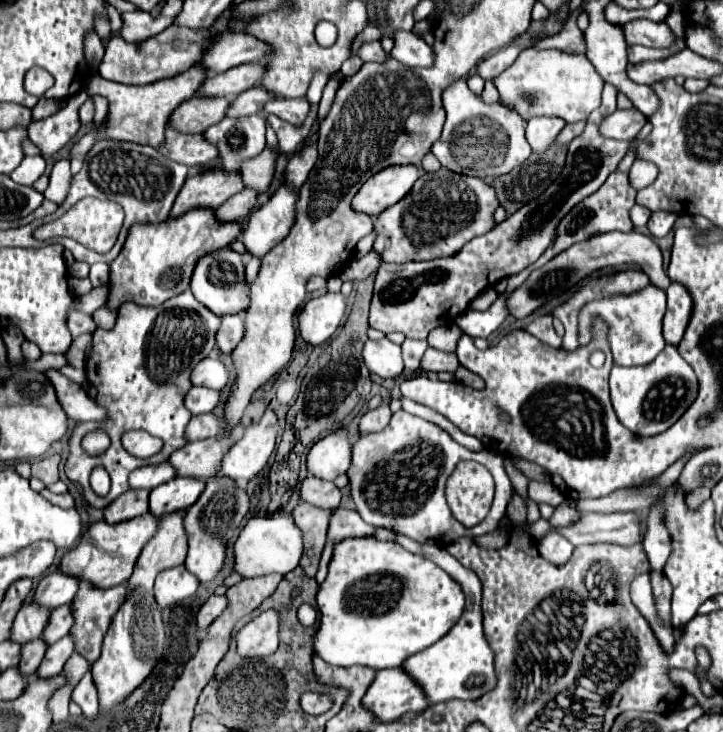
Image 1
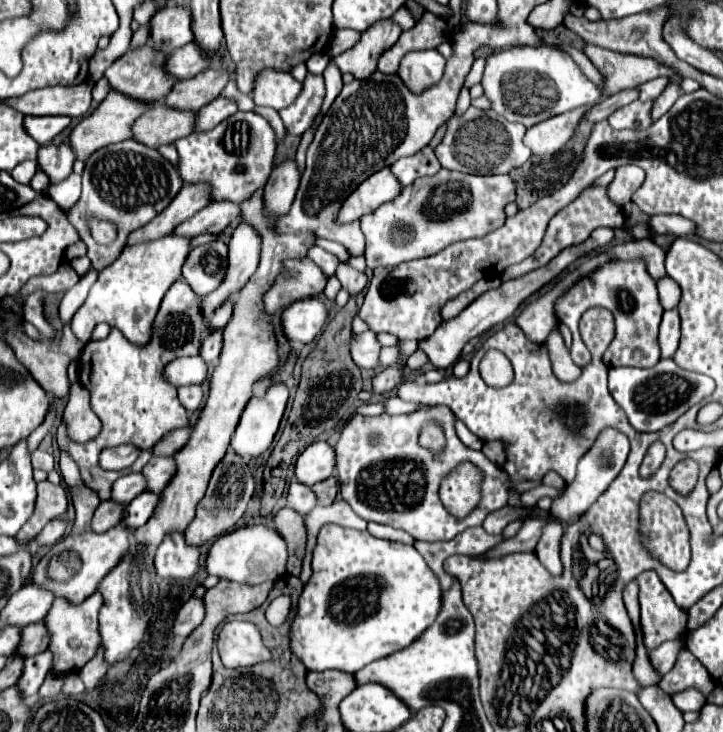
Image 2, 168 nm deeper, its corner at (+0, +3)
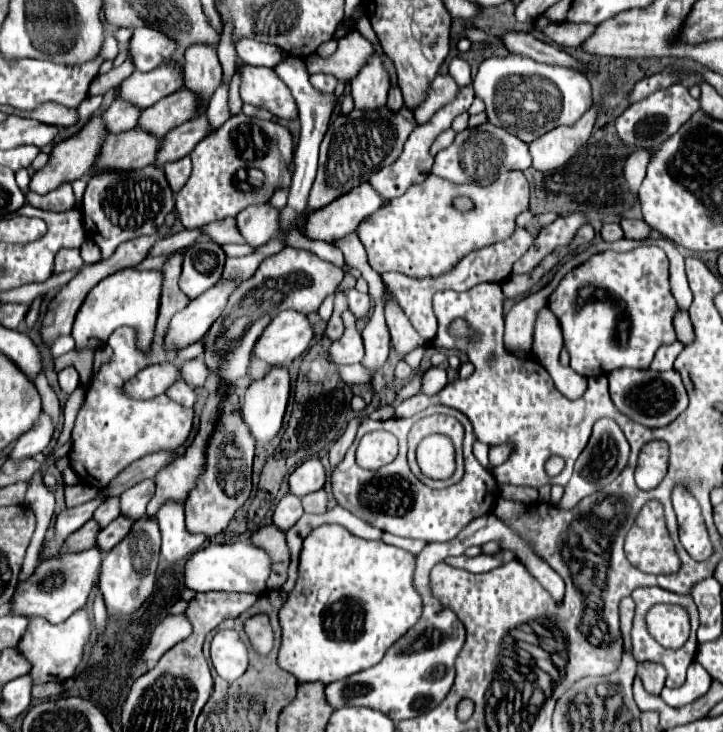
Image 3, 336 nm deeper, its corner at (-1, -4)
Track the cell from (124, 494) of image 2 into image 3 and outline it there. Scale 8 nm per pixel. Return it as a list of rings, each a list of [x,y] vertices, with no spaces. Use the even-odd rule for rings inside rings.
[[[106,497],[104,503],[98,507],[98,511],[94,511],[94,519],[98,519],[100,527],[106,527],[118,515],[120,515],[120,499],[118,497]]]

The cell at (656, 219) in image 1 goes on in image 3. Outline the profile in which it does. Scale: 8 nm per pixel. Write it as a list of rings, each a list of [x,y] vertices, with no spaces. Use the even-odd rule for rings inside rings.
[[[606,223],[602,225],[602,231],[600,235],[604,237],[604,241],[618,241],[618,239],[624,239],[624,231],[618,223]]]

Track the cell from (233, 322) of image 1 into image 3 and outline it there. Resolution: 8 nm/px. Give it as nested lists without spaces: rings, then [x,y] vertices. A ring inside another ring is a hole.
[[[192,359],[192,361],[186,361],[182,367],[182,379],[192,385],[192,387],[202,387],[204,381],[208,379],[210,375],[210,367],[204,363],[204,359]]]

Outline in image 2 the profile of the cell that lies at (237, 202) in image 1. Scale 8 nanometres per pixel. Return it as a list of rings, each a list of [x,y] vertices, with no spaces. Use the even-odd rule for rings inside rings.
[[[211,202],[201,208],[195,216],[181,222],[173,234],[193,238],[199,234],[217,234],[223,232],[233,220],[239,218],[239,204],[233,202]]]

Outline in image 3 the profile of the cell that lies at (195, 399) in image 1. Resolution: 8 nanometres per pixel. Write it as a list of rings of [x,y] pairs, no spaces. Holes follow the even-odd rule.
[[[184,381],[182,383],[174,383],[174,387],[170,387],[170,391],[166,391],[166,395],[170,399],[174,399],[176,403],[184,405],[184,407],[194,407],[194,403],[196,403],[194,389],[188,387]]]

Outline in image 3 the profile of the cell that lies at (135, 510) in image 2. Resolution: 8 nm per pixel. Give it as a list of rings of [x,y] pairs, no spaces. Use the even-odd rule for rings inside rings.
[[[120,515],[118,519],[114,519],[108,527],[104,527],[98,535],[98,547],[102,547],[102,551],[110,551],[114,545],[118,545],[130,531],[132,531],[134,519]]]

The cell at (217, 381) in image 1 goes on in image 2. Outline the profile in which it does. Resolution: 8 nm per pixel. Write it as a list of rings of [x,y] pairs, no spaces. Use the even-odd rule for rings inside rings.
[[[201,356],[193,358],[177,358],[165,364],[165,380],[173,386],[187,386],[187,384],[201,384],[207,376],[207,364],[201,360]]]

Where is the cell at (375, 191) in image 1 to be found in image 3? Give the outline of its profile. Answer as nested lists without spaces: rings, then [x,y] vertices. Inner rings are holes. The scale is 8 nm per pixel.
[[[362,183],[354,191],[342,195],[342,199],[330,203],[330,207],[322,207],[322,211],[308,215],[304,235],[330,243],[356,231],[358,223],[382,205],[384,199],[374,191],[374,187],[370,183]]]

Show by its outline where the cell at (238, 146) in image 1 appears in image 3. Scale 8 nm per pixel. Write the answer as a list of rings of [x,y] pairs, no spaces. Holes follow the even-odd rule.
[[[238,113],[230,117],[212,135],[202,139],[190,153],[190,159],[194,165],[192,175],[186,181],[186,185],[176,193],[176,209],[186,229],[202,227],[224,217],[236,217],[242,209],[250,205],[270,201],[272,193],[278,187],[288,187],[292,135],[286,127],[282,127],[276,121],[262,121]],[[248,169],[258,169],[264,173],[260,187],[254,187],[248,175],[240,175],[240,171]]]

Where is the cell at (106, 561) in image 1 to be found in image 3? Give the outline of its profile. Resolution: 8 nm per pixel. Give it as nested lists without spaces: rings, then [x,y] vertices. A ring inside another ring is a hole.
[[[98,547],[78,551],[78,553],[62,553],[60,557],[52,557],[52,559],[42,561],[36,567],[34,575],[26,583],[18,585],[18,591],[14,593],[14,599],[12,599],[12,603],[14,603],[12,613],[30,615],[30,617],[44,617],[50,623],[66,621],[74,611],[82,609],[84,603],[88,601],[88,595],[98,581],[100,561],[102,561],[102,551]],[[52,575],[60,575],[60,579],[50,581]]]

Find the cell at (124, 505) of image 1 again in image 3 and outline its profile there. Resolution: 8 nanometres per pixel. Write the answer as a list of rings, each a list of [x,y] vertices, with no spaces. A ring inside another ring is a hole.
[[[90,519],[88,523],[84,523],[84,527],[80,527],[74,535],[70,535],[66,539],[66,549],[68,551],[84,551],[96,545],[96,537],[100,533],[100,525],[96,519]]]

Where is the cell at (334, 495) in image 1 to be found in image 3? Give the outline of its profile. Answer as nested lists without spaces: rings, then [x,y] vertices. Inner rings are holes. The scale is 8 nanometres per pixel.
[[[288,493],[280,499],[280,503],[276,505],[276,511],[272,515],[272,521],[282,529],[282,531],[288,531],[300,517],[302,517],[302,499]]]

